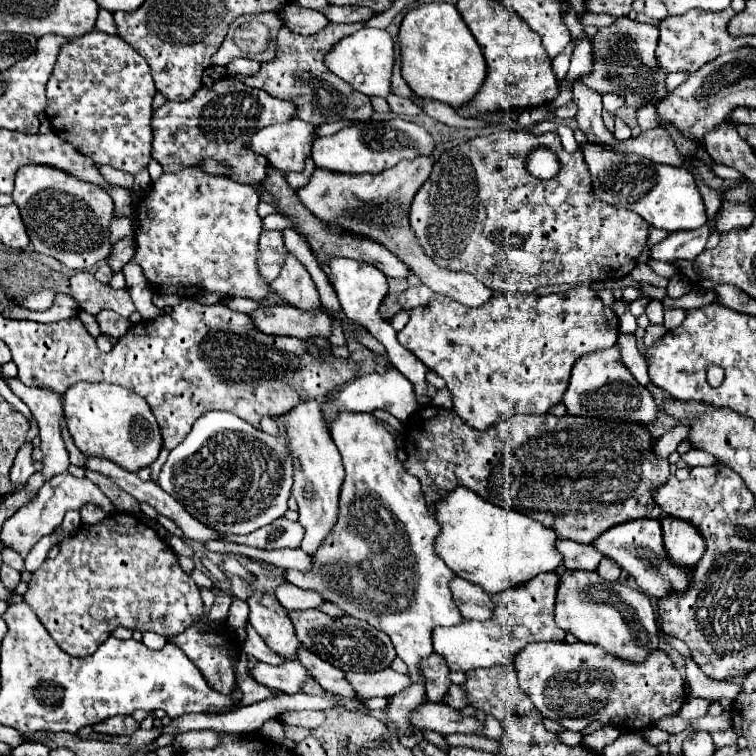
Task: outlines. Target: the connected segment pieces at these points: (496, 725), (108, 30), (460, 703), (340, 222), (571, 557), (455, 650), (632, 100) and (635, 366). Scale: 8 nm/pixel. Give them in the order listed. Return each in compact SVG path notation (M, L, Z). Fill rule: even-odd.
M490 714L486 715L484 726L487 738L497 739L503 734L502 725Z
M99 10L99 16L97 16L97 24L95 24L97 30L105 32L105 34L115 34L115 22L113 22L113 14L109 10Z
M453 684L449 688L449 702L445 702L445 704L453 706L453 708L465 708L465 706L469 706L469 694L461 686Z
M417 154L413 160L401 160L397 166L383 170L379 174L353 176L353 174L333 174L329 170L317 168L309 184L297 190L297 196L305 204L305 208L311 210L311 214L315 214L319 220L333 222L343 230L367 236L387 246L387 250L397 254L411 268L411 272L415 272L433 292L449 296L469 308L479 308L487 300L491 300L493 292L467 272L451 272L435 266L433 260L425 256L423 250L417 246L417 240L409 230L409 202L413 200L415 192L423 186L423 182L429 178L431 168L433 168L433 158L425 154Z
M557 540L557 550L563 554L565 568L571 570L597 570L603 554L595 546L585 546L573 540Z
M541 574L541 578L533 578L529 586L519 586L517 590L505 590L503 594L493 596L493 602L497 606L493 618L485 622L463 618L457 626L435 628L433 630L435 654L445 658L449 670L469 672L475 668L513 664L515 656L531 642L565 640L565 632L553 620L557 584L559 584L557 574Z
M627 16L617 18L613 24L599 28L597 34L591 38L593 42L591 50L595 52L593 70L585 76L579 76L579 80L589 88L593 88L595 92L617 92L619 96L623 96L625 106L633 110L661 102L663 98L667 98L669 90L665 84L667 72L659 66L655 58L657 38L659 28L655 24L637 22Z
M620 333L617 344L620 346L621 358L634 378L642 386L650 382L648 364L638 351L636 337Z

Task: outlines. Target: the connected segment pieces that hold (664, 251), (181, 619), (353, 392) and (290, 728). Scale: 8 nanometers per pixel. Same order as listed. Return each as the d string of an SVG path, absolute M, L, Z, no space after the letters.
M701 226L701 230L681 230L677 234L669 234L663 242L651 248L651 258L673 262L673 260L693 260L701 250L705 250L705 242L709 238L709 228Z
M113 514L105 522L95 526L83 526L73 536L59 544L59 554L47 558L39 570L31 576L29 590L25 592L25 602L33 606L39 620L53 636L53 640L71 656L93 654L105 636L117 626L127 626L131 630L151 630L165 638L183 632L187 626L197 622L203 614L203 600L199 596L197 584L181 570L175 552L159 538L159 534L145 526L139 518L131 514Z
M389 366L389 370L385 374L365 374L359 376L351 382L347 382L343 386L343 390L339 390L337 394L333 394L333 398L327 398L321 404L321 414L327 426L331 426L331 422L341 414L341 412L373 412L373 410L387 410L391 412L397 420L405 422L415 410L419 408L417 396L415 396L415 388L413 384L395 368Z
M284 724L285 737L293 740L295 743L301 742L309 734L309 729L301 726Z

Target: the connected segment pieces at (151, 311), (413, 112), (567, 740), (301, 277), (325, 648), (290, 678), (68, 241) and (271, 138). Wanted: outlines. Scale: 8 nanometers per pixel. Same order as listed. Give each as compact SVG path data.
M135 262L125 264L123 266L123 274L125 274L125 280L127 280L127 290L131 292L133 304L137 308L137 312L143 316L143 320L157 318L161 314L161 310L151 304L153 292L149 288L149 282L145 280L143 270L139 268L139 264L135 264Z
M389 94L387 96L387 102L391 106L391 110L399 116L419 116L423 114L425 110L421 106L417 106L413 100L409 98L403 98L403 96L397 96L397 94Z
M564 730L563 732L556 733L556 738L563 743L571 746L576 746L581 744L583 736L581 732L572 732Z
M285 254L285 264L281 266L279 276L271 282L275 294L287 300L291 306L301 310L317 310L321 306L315 284L305 270L305 266L291 254Z
M319 608L291 610L289 620L295 626L295 634L303 648L327 660L329 664L341 668L343 672L373 672L391 666L395 658L395 648L387 634L379 632L365 620L355 620L351 616L333 618L323 614Z
M297 658L285 660L279 666L259 662L253 670L249 670L249 674L259 684L265 684L275 690L283 690L285 694L297 694L303 688L303 684L315 682L313 674Z
M31 164L17 172L13 202L21 210L33 252L53 256L67 268L75 270L85 270L109 258L113 248L109 232L109 224L113 220L113 200L101 186L83 182L53 166Z
M291 118L285 124L273 124L263 128L251 138L249 148L263 154L269 164L283 172L301 172L305 160L311 156L313 140L317 138L317 126Z

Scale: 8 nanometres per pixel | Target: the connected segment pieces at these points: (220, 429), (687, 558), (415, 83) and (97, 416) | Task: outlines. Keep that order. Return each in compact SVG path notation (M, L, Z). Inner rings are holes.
M213 410L205 412L193 424L193 430L187 438L175 446L163 464L157 484L177 498L185 510L197 518L201 524L217 530L219 534L249 534L273 520L281 518L287 512L287 498L291 496L293 486L293 462L289 456L289 438L287 438L287 414L275 416L279 436L271 436L249 422L237 418L235 414Z
M663 518L661 520L663 534L665 534L665 546L669 550L669 558L675 562L683 562L687 566L693 566L701 560L701 554L705 554L707 544L703 534L687 520L681 518Z
M429 2L429 4L421 4L419 8L407 12L401 22L401 28L399 28L399 44L401 44L401 60L403 60L401 74L403 74L405 82L409 84L409 88L419 98L445 102L457 110L461 106L467 106L467 102L471 102L475 98L475 94L481 90L481 86L487 78L485 56L453 4Z
M77 382L63 396L63 412L73 442L81 452L101 454L103 458L125 466L125 470L137 472L139 468L149 466L163 448L161 430L149 404L123 386L107 382Z

